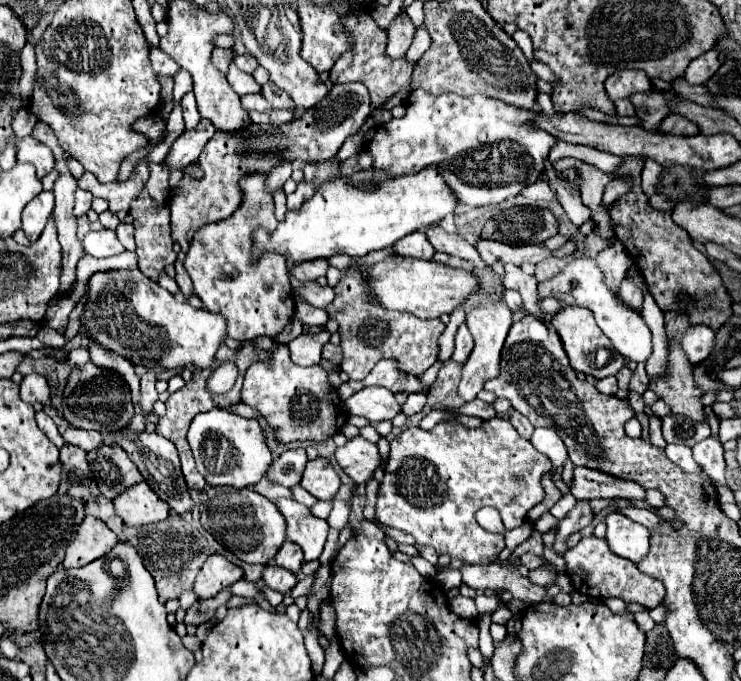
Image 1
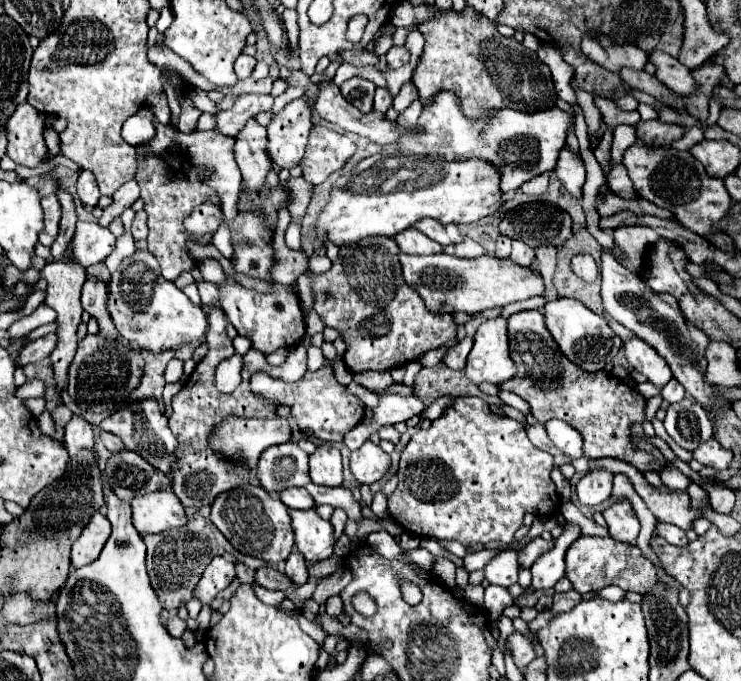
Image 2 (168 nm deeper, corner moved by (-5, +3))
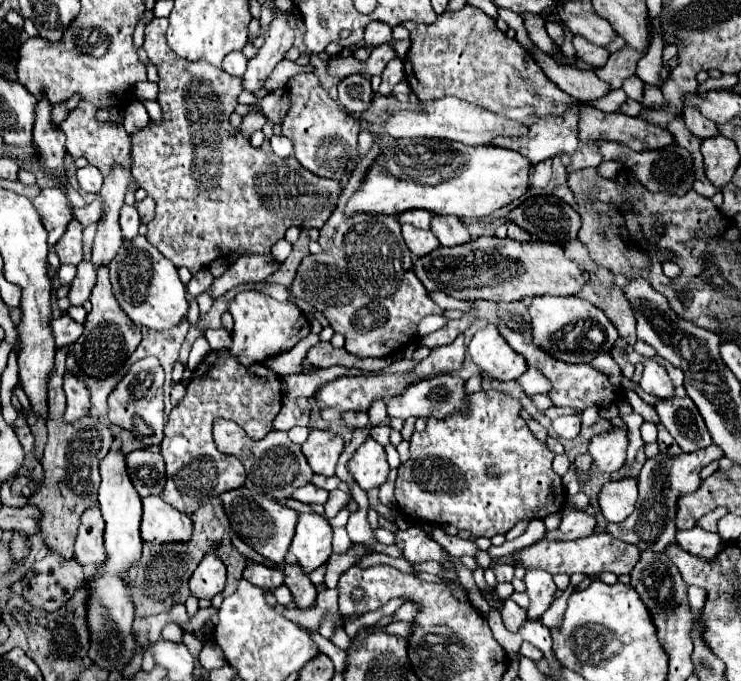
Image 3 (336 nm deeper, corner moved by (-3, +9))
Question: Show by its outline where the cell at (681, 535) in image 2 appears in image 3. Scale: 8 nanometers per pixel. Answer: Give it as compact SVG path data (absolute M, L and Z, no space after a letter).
M694 527L692 531L678 531L676 539L684 551L688 551L708 563L712 563L716 559L718 551L722 547L722 537L718 533L706 533L700 527Z

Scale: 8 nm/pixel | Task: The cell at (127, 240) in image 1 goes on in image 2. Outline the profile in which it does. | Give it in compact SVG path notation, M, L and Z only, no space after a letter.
M138 211L136 217L134 217L134 223L132 223L132 235L134 235L134 241L146 239L148 227L146 227L146 213L144 213L144 211Z

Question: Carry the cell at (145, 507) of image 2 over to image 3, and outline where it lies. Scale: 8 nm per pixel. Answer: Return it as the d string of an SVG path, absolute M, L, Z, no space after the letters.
M148 495L142 499L142 539L148 543L186 543L192 535L188 515L176 511L162 497Z

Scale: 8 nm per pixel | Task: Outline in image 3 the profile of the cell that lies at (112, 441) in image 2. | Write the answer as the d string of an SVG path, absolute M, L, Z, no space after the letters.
M122 431L120 433L120 449L128 455L128 453L132 453L132 451L136 451L142 449L144 445L140 443L140 441L136 441L132 435L130 435L130 431Z

